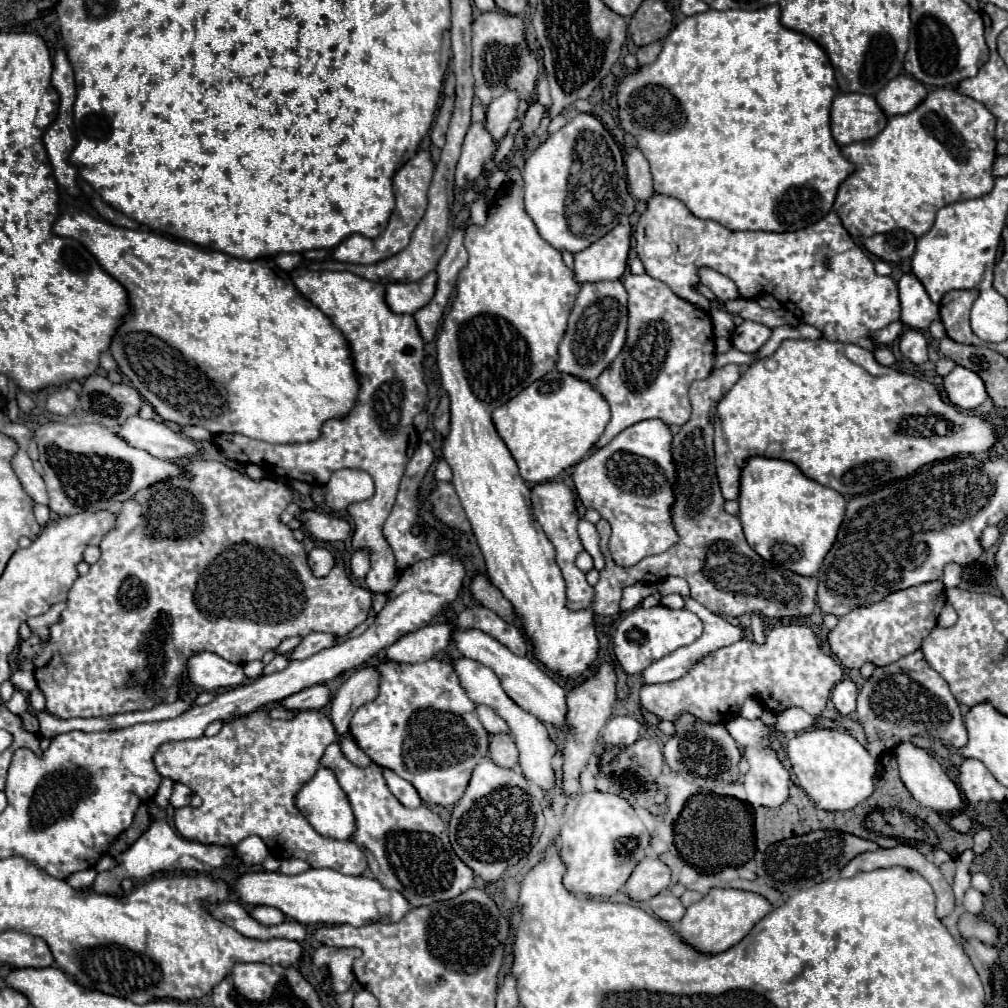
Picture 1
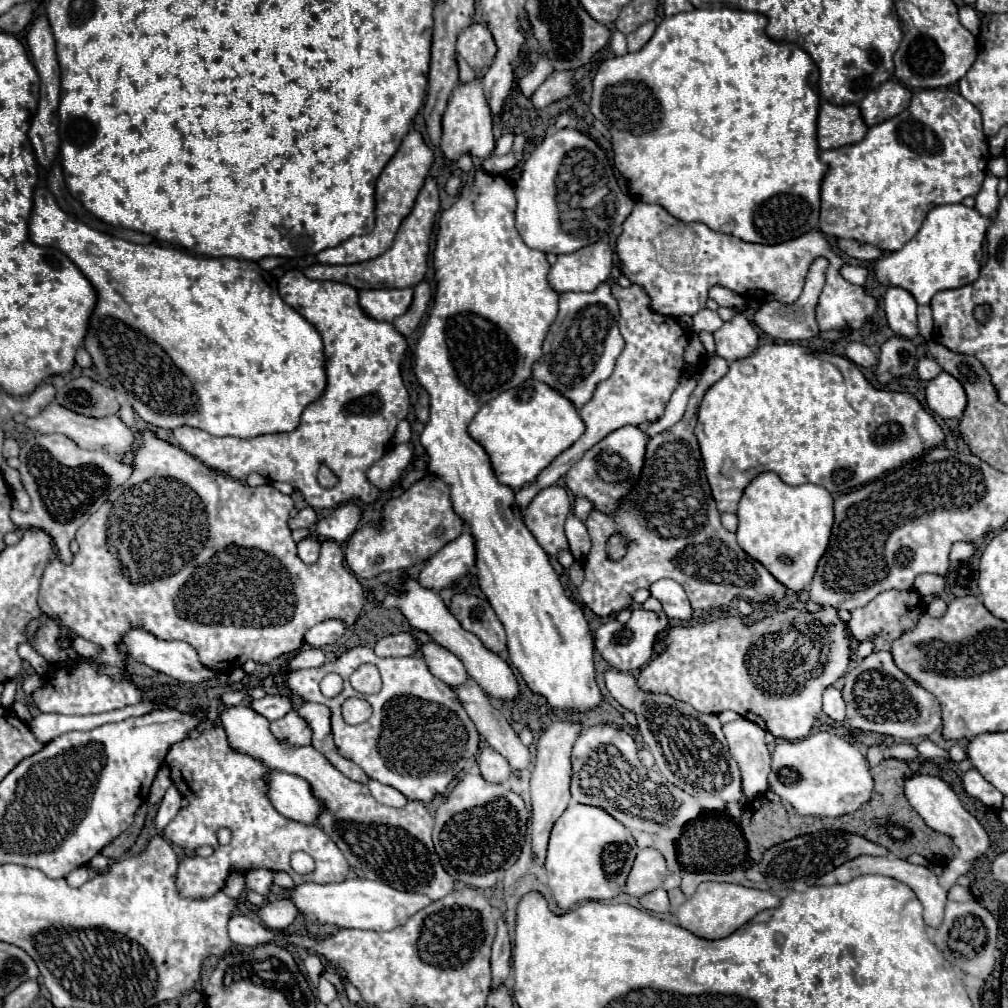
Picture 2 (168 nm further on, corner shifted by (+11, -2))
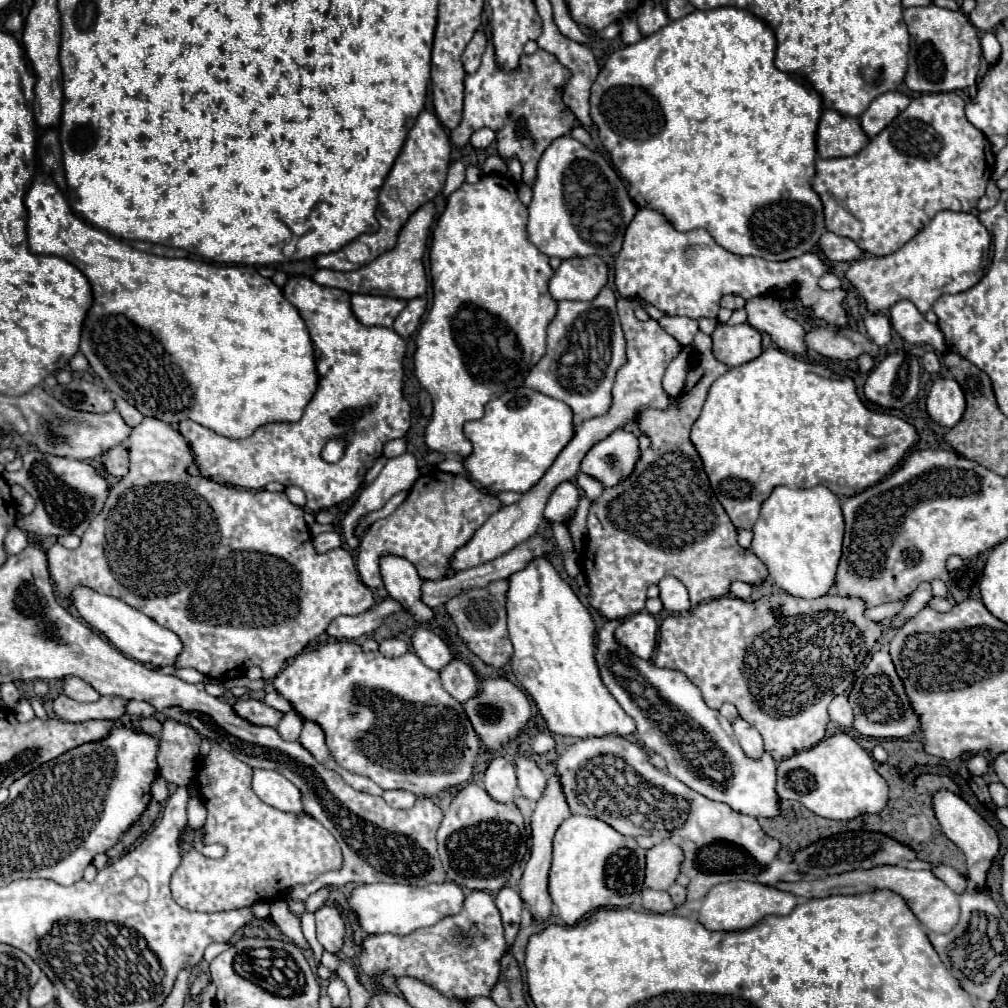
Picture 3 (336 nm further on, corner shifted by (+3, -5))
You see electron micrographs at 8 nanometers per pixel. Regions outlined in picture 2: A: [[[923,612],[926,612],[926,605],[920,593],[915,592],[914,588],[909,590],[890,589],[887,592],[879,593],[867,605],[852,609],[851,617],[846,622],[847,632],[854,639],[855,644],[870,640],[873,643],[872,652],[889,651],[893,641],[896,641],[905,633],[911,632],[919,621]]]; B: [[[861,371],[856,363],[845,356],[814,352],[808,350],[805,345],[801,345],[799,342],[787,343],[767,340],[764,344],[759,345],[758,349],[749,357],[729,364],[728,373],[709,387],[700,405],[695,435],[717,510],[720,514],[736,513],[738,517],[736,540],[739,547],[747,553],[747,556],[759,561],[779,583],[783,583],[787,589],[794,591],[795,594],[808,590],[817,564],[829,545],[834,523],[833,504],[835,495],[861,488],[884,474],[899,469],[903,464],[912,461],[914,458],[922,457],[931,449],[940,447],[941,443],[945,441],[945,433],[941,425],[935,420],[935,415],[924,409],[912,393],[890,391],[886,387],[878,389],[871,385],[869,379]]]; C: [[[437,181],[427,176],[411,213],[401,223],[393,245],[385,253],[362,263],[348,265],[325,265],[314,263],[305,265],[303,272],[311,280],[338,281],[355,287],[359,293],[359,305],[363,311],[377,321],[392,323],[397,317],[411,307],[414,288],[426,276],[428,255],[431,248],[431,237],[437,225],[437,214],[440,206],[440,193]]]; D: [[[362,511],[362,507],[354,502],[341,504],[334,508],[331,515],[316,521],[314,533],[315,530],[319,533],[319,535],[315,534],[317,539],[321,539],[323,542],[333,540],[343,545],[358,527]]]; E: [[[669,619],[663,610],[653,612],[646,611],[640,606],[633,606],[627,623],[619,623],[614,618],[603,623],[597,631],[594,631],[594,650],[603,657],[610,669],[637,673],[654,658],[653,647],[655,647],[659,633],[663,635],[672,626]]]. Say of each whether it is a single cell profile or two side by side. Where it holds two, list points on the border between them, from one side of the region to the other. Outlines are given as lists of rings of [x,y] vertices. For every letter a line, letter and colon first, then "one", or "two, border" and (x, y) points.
A: one
B: two, border (834, 495), (821, 484), (788, 484), (775, 472), (764, 471), (742, 490), (736, 512)
C: two, border (413, 288), (410, 286), (402, 288), (369, 287), (360, 292)
D: one
E: one

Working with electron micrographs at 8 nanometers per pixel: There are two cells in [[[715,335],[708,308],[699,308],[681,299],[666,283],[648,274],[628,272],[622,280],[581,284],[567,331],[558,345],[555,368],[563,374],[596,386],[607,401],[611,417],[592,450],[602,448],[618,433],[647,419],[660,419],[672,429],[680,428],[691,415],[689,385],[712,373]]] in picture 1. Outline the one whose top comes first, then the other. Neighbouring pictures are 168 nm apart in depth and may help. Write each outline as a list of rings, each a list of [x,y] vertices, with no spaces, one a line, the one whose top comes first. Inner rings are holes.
[[[628,272],[622,282],[628,294],[627,338],[617,359],[598,376],[594,384],[598,394],[607,401],[611,417],[602,436],[592,445],[592,450],[606,446],[618,433],[639,421],[660,419],[674,430],[680,428],[691,415],[689,385],[706,379],[713,370],[715,335],[708,308],[690,304],[678,297],[666,283],[645,273],[636,275]]]
[[[622,280],[581,284],[567,331],[558,345],[555,368],[583,382],[595,384],[598,376],[617,359],[627,338],[628,294]]]

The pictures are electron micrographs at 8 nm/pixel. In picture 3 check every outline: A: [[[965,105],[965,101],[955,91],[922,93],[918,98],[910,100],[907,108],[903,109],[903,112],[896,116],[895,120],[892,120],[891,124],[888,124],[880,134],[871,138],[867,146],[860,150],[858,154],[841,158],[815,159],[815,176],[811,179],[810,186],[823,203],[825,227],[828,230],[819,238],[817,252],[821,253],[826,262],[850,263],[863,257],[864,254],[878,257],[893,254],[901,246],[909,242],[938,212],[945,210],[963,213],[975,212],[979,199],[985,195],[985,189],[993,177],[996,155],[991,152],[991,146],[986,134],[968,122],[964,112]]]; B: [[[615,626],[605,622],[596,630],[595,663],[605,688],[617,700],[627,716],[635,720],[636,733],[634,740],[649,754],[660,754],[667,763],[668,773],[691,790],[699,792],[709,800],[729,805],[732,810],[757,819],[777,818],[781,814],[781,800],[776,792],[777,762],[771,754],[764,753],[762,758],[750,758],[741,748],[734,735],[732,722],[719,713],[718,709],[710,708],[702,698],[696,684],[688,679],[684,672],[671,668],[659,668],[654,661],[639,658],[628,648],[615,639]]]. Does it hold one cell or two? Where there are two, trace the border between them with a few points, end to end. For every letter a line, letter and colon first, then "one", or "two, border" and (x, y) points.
A: two, border (828, 231), (849, 237), (865, 253)
B: one

